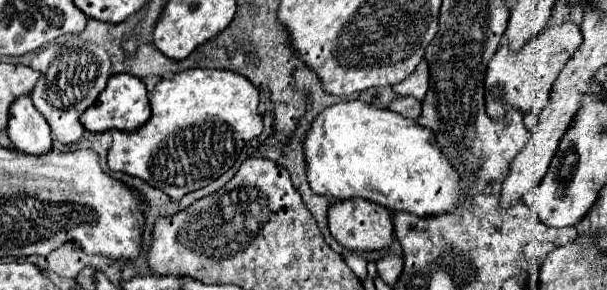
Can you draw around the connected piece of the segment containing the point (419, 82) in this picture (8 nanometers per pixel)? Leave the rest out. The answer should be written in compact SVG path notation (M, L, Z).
M421 60L421 64L411 72L409 78L393 86L393 92L399 96L413 96L417 100L423 100L427 94L427 88L429 88L429 68L427 68L427 62Z

